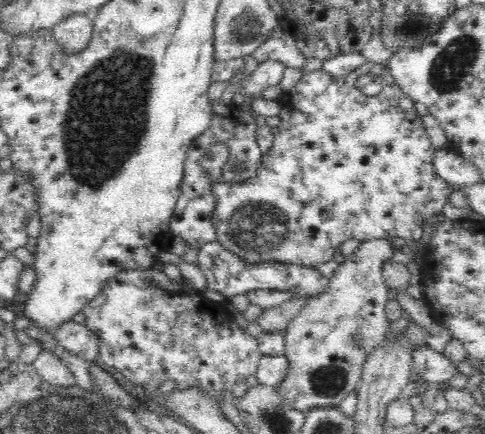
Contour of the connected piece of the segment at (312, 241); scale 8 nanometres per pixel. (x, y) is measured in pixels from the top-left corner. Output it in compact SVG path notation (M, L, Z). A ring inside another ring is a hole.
M367 63L347 76L337 77L330 76L322 69L315 70L303 75L296 84L293 83L288 91L283 92L279 101L281 103L281 110L278 114L280 117L279 133L274 136L271 147L263 151L259 166L255 170L255 176L237 181L223 180L221 177L217 180L217 184L211 186L211 194L215 197L215 204L211 210L211 226L215 227L215 240L219 242L219 246L231 252L235 258L241 259L243 263L259 266L275 262L297 267L318 267L320 264L333 261L339 246L351 238L360 241L375 238L405 238L419 241L423 234L423 226L437 218L443 212L443 208L449 204L449 198L455 188L442 176L438 176L438 172L434 168L437 150L427 135L421 120L422 116L413 107L415 102L403 94L388 68ZM370 73L382 78L382 89L379 94L369 95L357 85L359 78Z

